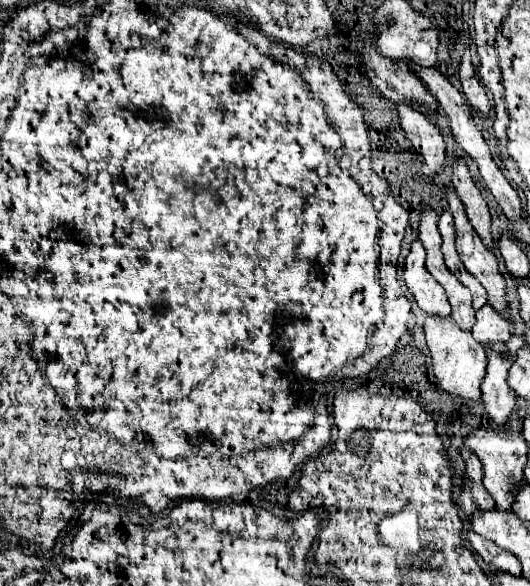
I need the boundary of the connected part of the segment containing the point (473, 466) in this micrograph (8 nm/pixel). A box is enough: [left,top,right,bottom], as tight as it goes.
[456,448,494,520]

